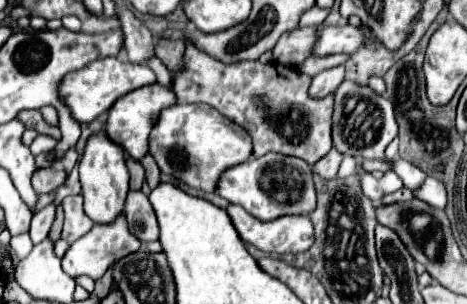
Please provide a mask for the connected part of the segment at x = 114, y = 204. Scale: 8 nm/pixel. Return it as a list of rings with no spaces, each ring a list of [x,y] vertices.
[[[104,132],[90,136],[84,156],[80,160],[80,184],[82,184],[82,196],[84,196],[84,212],[86,216],[96,224],[110,224],[124,212],[124,202],[128,194],[128,168],[124,160],[124,150],[110,142]]]

